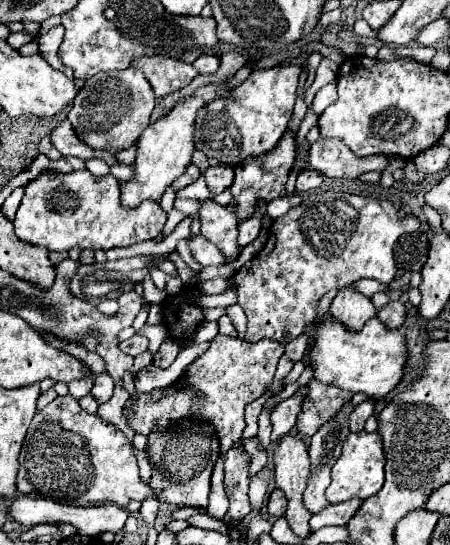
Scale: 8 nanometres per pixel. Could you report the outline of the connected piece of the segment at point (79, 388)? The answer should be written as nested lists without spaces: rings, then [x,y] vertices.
[[[82,377],[82,379],[70,381],[68,387],[70,387],[70,395],[72,395],[74,399],[80,399],[80,397],[84,397],[84,395],[90,393],[90,389],[92,389],[92,379],[90,379],[90,377]]]

